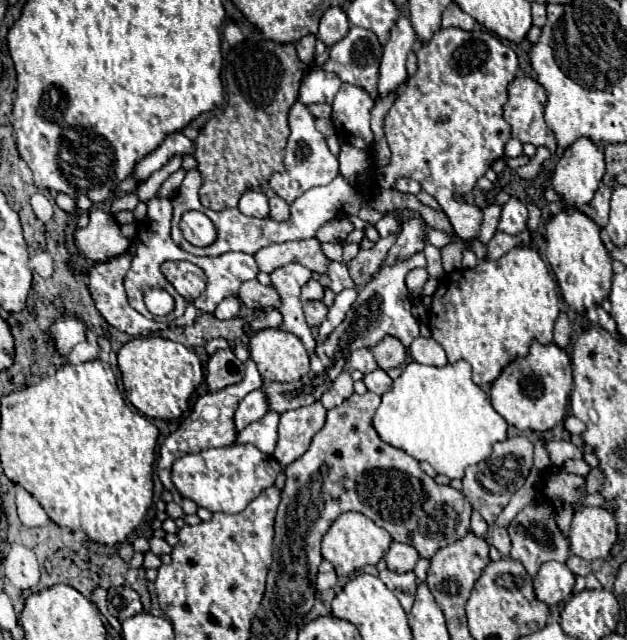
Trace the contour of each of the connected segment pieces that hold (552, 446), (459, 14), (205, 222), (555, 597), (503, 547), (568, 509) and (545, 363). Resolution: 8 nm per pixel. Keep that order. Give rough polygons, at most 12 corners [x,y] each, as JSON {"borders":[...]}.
{"borders":[[[548,440],[544,448],[552,466],[562,466],[570,458],[582,458],[572,442]],[[452,2],[442,16],[442,28],[474,28],[474,18]],[[198,210],[182,214],[180,228],[194,246],[216,240],[212,220]],[[544,562],[536,596],[554,606],[570,596],[574,574],[562,562]],[[494,528],[492,546],[502,556],[510,554],[506,528]],[[565,504],[557,513],[556,524],[568,537],[574,515],[571,505]],[[532,340],[492,382],[492,406],[520,430],[566,416],[572,362]]]}

